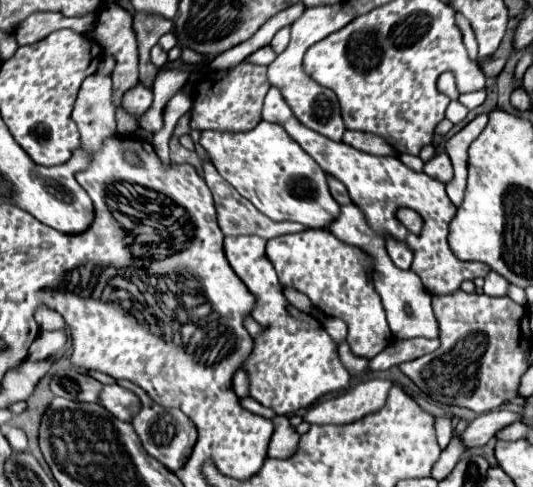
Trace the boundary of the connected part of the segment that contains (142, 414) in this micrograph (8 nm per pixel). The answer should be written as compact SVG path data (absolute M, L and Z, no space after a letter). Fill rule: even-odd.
M118 380L117 383L134 392L139 397L139 401L141 401L141 411L133 417L131 425L133 425L135 433L139 435L139 439L143 443L143 449L151 457L161 461L167 469L171 469L171 471L181 469L187 463L187 459L189 459L189 455L191 455L191 451L195 447L195 441L197 441L195 423L187 415L183 415L183 411L179 411L179 409L167 409L167 407L157 405L143 389L134 383L128 380ZM187 433L189 433L189 447L187 447Z

